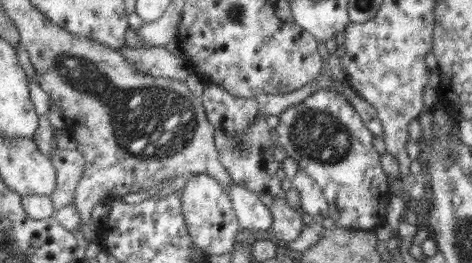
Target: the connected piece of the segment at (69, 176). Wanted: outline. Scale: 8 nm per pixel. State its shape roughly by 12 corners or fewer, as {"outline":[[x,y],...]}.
{"outline":[[56,148],[51,162],[56,187],[49,195],[56,212],[73,203],[84,158]]}

